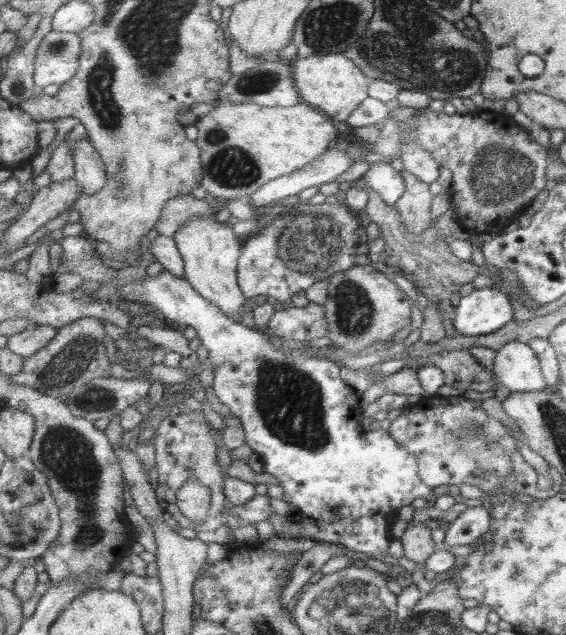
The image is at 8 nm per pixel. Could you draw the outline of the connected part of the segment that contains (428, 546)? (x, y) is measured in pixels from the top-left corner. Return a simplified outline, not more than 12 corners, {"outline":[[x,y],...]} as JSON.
{"outline":[[412,525],[400,538],[405,555],[426,564],[440,550],[432,528]]}

